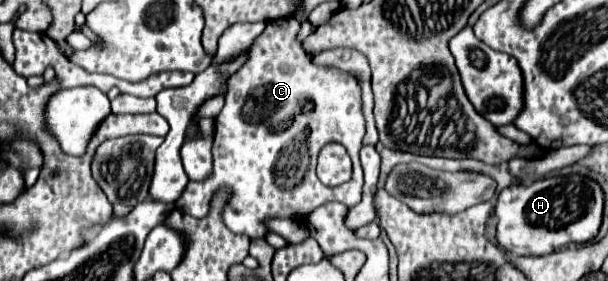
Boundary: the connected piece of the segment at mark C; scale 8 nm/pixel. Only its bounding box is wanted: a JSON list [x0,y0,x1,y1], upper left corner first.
[175,17,365,239]

